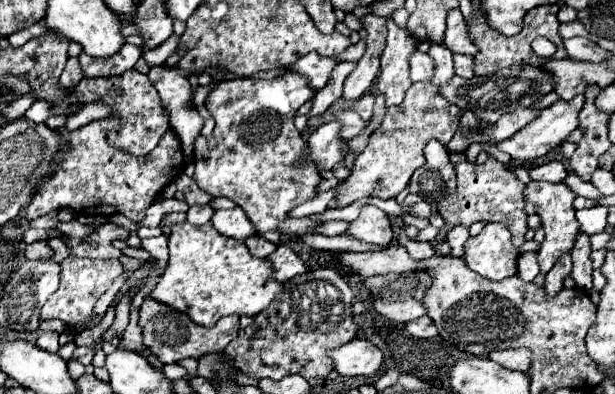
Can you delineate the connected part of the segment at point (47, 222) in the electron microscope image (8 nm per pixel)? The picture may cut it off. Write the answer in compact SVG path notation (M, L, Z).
M51 211L48 216L36 218L36 220L32 220L32 226L34 226L34 228L54 228L54 226L58 226L56 214L58 214L58 211Z

